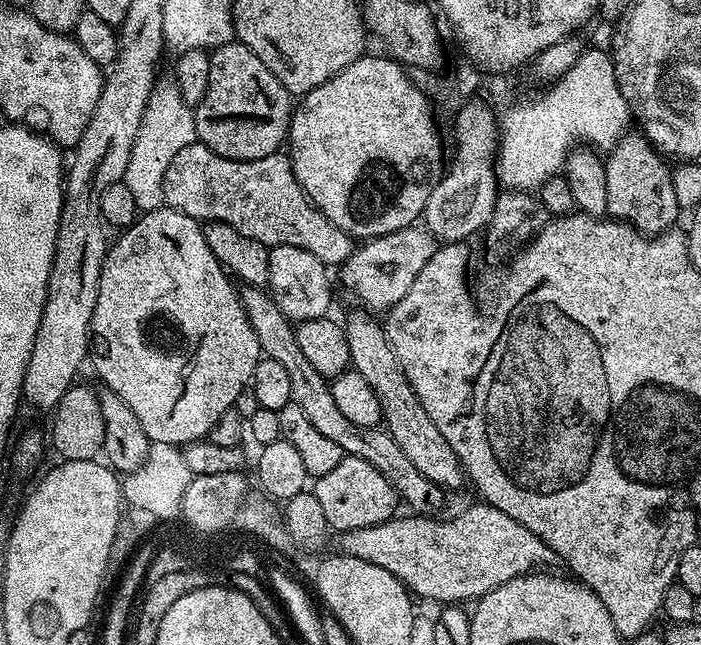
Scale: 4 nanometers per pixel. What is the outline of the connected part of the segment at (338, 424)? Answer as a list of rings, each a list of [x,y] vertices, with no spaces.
[[[247,286],[241,287],[239,294],[242,306],[246,310],[246,316],[250,318],[250,324],[254,326],[254,334],[260,343],[261,353],[267,359],[281,364],[289,372],[292,403],[297,404],[306,413],[306,418],[310,418],[312,425],[324,437],[331,438],[347,455],[362,458],[366,462],[370,462],[370,466],[377,468],[388,479],[390,486],[394,486],[397,497],[403,503],[405,500],[412,507],[409,509],[413,513],[421,516],[432,516],[439,513],[436,511],[444,504],[445,489],[430,482],[430,478],[422,475],[414,466],[414,462],[410,462],[410,458],[406,458],[402,446],[398,446],[398,442],[394,442],[392,435],[383,427],[354,426],[354,422],[350,422],[350,418],[346,418],[340,413],[338,406],[334,406],[331,383],[322,373],[314,370],[314,366],[310,362],[306,362],[306,354],[302,354],[302,350],[298,350],[293,321],[287,320],[282,314],[282,310],[278,310],[271,295],[264,288]]]

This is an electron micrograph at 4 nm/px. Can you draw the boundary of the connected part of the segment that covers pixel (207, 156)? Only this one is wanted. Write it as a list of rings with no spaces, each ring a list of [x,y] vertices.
[[[194,143],[178,150],[174,154],[174,162],[170,162],[170,170],[166,170],[164,179],[165,205],[179,212],[184,212],[190,218],[201,222],[217,220],[226,222],[226,226],[234,226],[238,234],[246,234],[246,238],[254,238],[254,242],[274,246],[298,246],[298,250],[310,250],[318,262],[329,266],[339,266],[352,256],[354,251],[353,237],[349,236],[330,218],[319,212],[292,172],[292,161],[287,155],[277,154],[258,158],[257,160],[231,160],[214,154],[214,150],[205,144]]]

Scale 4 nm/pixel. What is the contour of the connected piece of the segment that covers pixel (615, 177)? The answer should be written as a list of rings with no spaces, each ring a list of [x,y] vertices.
[[[624,135],[604,160],[607,215],[613,220],[623,220],[645,236],[654,237],[669,231],[675,225],[672,223],[682,215],[682,209],[678,194],[674,194],[672,168],[664,165],[665,157],[647,135],[632,135]]]

